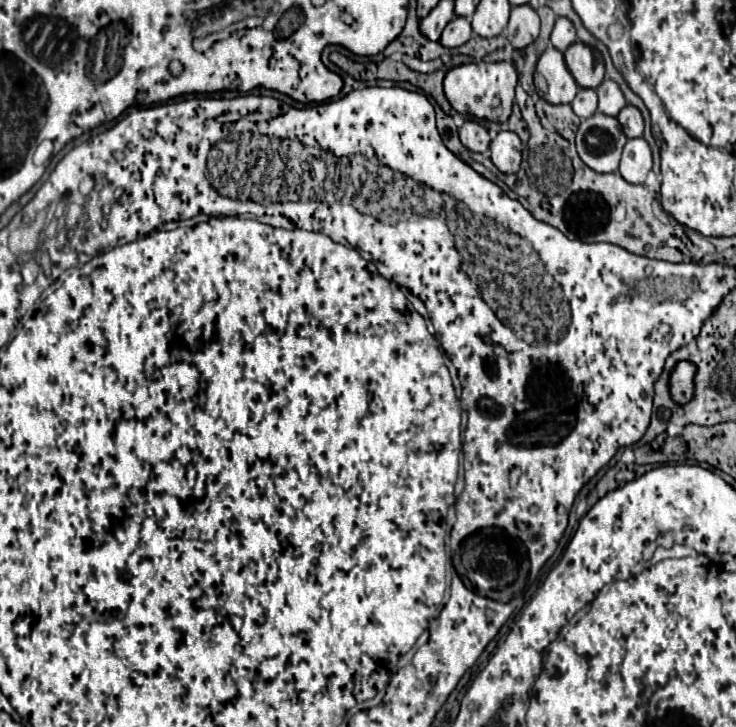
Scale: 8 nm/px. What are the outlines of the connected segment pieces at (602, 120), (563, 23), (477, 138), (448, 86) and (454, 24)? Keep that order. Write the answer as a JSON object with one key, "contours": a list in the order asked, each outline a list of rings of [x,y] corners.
{"contours":[[[[594,113],[584,119],[576,131],[578,157],[596,173],[616,173],[624,149],[620,123],[608,115]]],[[[556,19],[550,41],[552,41],[552,47],[554,47],[554,49],[566,51],[566,49],[576,41],[574,25],[572,25],[568,19]]],[[[468,119],[462,127],[460,127],[460,141],[466,149],[474,151],[474,153],[486,153],[490,147],[490,135],[488,131],[478,125],[476,121]]],[[[510,61],[506,63],[468,63],[448,71],[444,77],[444,93],[452,109],[466,117],[488,119],[496,123],[508,121],[512,113],[514,87],[518,83],[518,73]]],[[[452,19],[444,31],[442,31],[442,37],[440,37],[440,45],[448,47],[448,49],[454,49],[454,47],[460,47],[464,45],[468,39],[472,37],[472,27],[470,27],[470,21],[468,19]]]]}

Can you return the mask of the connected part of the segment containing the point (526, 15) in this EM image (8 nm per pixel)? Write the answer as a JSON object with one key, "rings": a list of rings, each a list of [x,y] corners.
{"rings":[[[530,5],[512,7],[510,21],[506,27],[506,37],[514,49],[518,51],[526,49],[530,43],[536,41],[538,31],[540,31],[540,17]]]}

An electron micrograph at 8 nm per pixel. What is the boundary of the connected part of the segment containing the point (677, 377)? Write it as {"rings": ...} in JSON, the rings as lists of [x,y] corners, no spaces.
{"rings":[[[678,361],[670,373],[670,397],[684,405],[694,397],[694,377],[696,377],[696,365],[692,361]]]}

